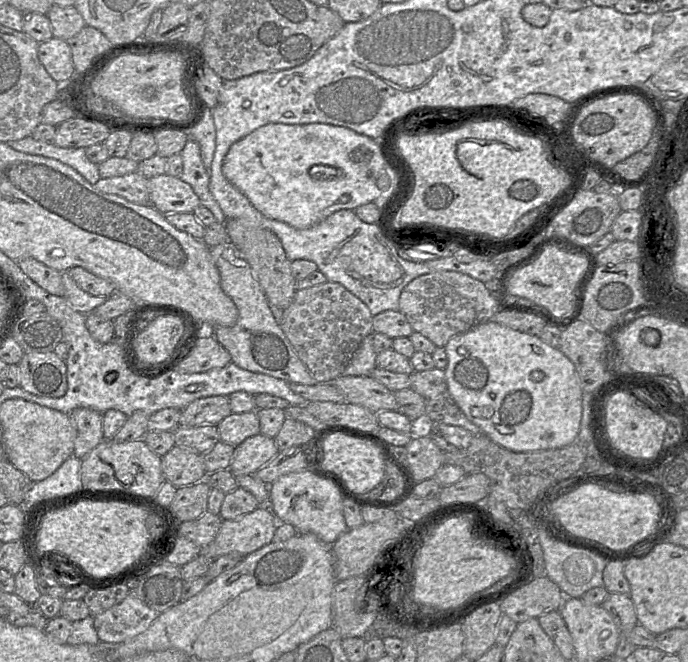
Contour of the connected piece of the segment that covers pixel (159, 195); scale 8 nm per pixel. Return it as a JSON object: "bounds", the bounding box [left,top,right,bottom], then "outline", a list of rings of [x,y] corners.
{"bounds":[148,174,200,214],"outline":[[[163,174],[148,179],[149,204],[165,214],[193,213],[200,200],[192,187],[179,177]]]}

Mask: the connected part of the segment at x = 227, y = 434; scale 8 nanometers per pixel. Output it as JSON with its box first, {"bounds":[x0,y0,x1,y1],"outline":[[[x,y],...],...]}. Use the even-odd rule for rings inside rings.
{"bounds":[217,410,260,447],"outline":[[[257,410],[244,413],[231,413],[217,424],[220,441],[234,447],[246,438],[260,433]]]}

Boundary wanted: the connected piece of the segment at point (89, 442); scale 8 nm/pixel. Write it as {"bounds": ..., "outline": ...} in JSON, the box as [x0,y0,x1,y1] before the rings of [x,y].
{"bounds":[68,408,103,459],"outline":[[[75,408],[68,415],[77,430],[73,455],[82,459],[103,440],[102,413],[90,408]]]}

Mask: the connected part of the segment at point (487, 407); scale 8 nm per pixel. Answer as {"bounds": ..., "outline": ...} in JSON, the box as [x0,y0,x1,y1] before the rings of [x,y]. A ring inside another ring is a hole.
{"bounds":[444,320,583,452],"outline":[[[493,320],[449,339],[444,347],[448,357],[445,376],[448,389],[466,417],[498,445],[528,452],[558,449],[577,440],[582,418],[583,390],[572,361],[538,336],[529,335]]]}

